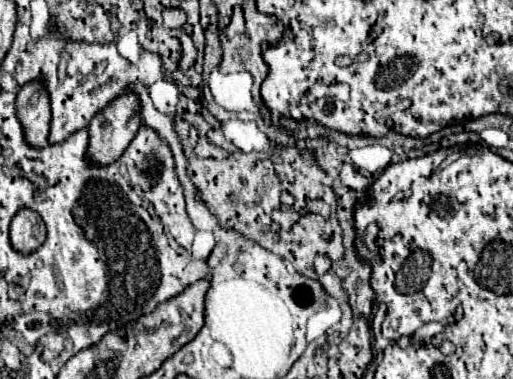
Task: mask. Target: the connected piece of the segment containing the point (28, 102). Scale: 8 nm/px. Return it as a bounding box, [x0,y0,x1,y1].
[16,83,50,147]

